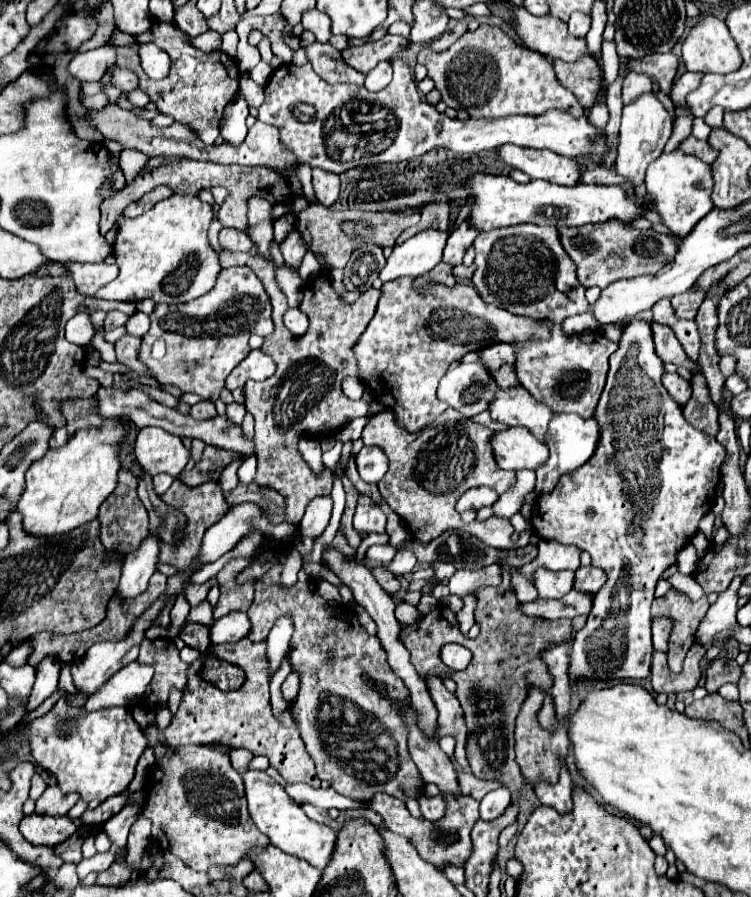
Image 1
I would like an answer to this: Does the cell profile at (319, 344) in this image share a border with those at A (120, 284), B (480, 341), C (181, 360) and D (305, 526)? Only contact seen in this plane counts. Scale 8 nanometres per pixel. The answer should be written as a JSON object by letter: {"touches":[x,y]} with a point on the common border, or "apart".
{"A":{"touches":[212,245]},"B":{"touches":[354,353]},"C":{"touches":[254,274]},"D":{"touches":[308,503]}}

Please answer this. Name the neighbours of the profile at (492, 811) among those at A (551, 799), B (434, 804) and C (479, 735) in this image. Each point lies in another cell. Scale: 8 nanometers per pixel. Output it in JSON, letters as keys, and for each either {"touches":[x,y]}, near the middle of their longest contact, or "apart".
{"A":"apart","B":"apart","C":{"touches":[507,788]}}

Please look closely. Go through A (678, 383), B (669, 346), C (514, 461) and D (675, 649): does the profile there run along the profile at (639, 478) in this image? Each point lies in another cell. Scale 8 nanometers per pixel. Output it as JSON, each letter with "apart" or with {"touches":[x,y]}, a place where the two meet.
{"A":{"touches":[667,391]},"B":{"touches":[654,345]},"C":"apart","D":{"touches":[651,607]}}

